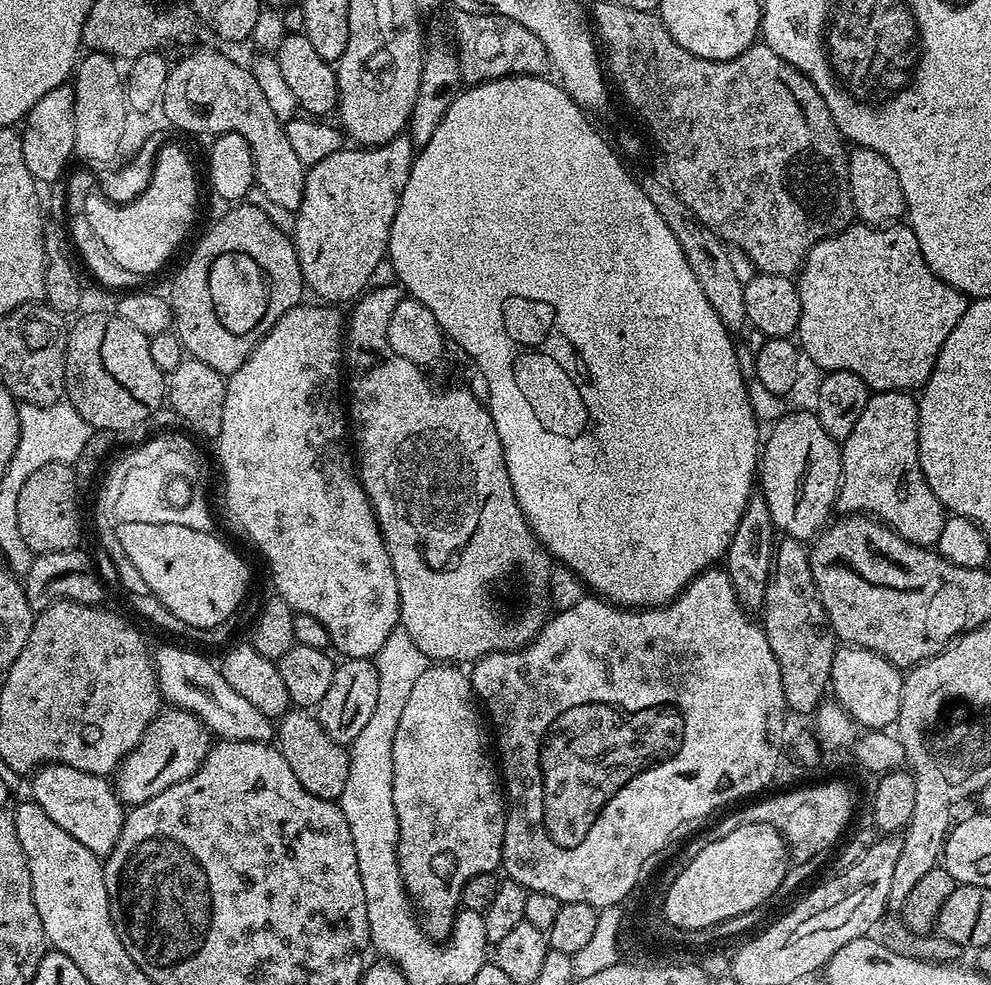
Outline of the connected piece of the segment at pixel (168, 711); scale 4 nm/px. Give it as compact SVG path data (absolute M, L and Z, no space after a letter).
M168 706L142 734L138 746L114 773L114 787L125 806L145 804L170 786L190 778L202 766L210 747L210 733L194 714L184 708Z

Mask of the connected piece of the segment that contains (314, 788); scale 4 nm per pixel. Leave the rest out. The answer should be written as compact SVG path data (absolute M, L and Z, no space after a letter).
M304 710L285 712L279 717L274 740L286 762L290 762L290 770L294 770L294 778L302 782L305 790L323 800L339 801L342 790L346 790L349 749L334 742L334 738L326 734L326 730L315 715Z

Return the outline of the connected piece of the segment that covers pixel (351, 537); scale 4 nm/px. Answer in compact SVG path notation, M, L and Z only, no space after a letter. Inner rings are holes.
M301 302L296 305L295 308L291 308L286 314L282 314L282 318L278 318L278 322L272 329L261 338L258 342L256 349L250 354L250 358L246 358L246 362L242 362L242 366L238 366L238 370L234 370L226 380L226 398L224 399L224 405L222 406L222 430L218 437L218 443L220 443L220 468L224 471L224 500L228 503L228 508L232 511L232 516L238 523L244 527L244 532L250 539L256 543L258 551L264 555L264 560L268 563L268 568L272 571L272 584L274 587L275 595L281 596L292 611L305 612L310 614L314 618L318 618L318 622L322 622L322 626L326 626L326 634L330 634L330 645L333 649L337 648L341 653L341 657L353 660L354 658L362 658L367 660L374 658L378 654L378 650L382 650L382 642L386 642L386 638L390 638L390 634L398 626L400 618L400 603L398 602L398 582L394 578L394 566L390 566L390 554L386 550L386 542L382 538L380 533L380 527L376 521L376 515L372 513L372 503L368 500L368 495L364 493L364 488L360 485L360 477L358 475L357 465L354 463L353 453L350 451L350 444L344 441L344 428L346 432L346 408L340 405L340 392L342 396L342 365L346 360L346 324L340 316L335 307L321 306L319 303L308 304L309 302Z

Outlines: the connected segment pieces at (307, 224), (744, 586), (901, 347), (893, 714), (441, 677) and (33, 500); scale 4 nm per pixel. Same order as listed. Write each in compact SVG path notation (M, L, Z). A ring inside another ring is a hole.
M407 134L395 136L390 142L378 144L375 146L343 146L336 153L330 154L326 158L322 158L316 164L311 165L304 174L304 193L302 194L302 202L299 208L295 209L296 225L291 232L292 244L296 248L298 254L298 262L302 266L302 274L304 282L309 293L312 292L324 302L331 302L333 305L340 306L343 300L352 302L357 299L367 289L371 282L371 275L375 272L375 268L386 260L388 251L388 239L390 238L390 226L394 222L394 214L398 210L398 202L402 190L406 186L406 182L410 178L410 170L414 159L414 145L412 139Z
M753 494L746 502L746 510L742 510L742 518L738 518L738 530L734 530L734 538L730 538L726 571L736 591L736 598L744 610L763 609L766 582L770 582L772 557L778 543L778 529L770 518L770 506L766 506L766 498L762 494Z
M853 222L836 236L820 240L808 252L798 273L800 321L795 330L798 347L824 368L825 373L858 374L872 392L908 392L923 389L936 365L938 354L968 309L964 293L951 288L926 266L918 238L911 227L873 226Z
M837 647L832 663L830 692L835 703L848 709L849 716L864 730L888 730L895 725L902 706L905 673L869 648Z
M432 662L414 681L410 698L406 698L406 707L402 710L402 719L398 721L398 731L394 734L392 757L394 812L398 814L398 866L404 888L414 901L420 927L429 939L438 942L448 940L452 934L452 923L461 907L460 895L466 882L479 872L496 872L502 864L506 797L497 761L490 751L489 733L488 736L484 733L485 721L478 708L476 713L475 707L469 673L447 662Z
M47 464L38 466L22 490L18 490L18 534L22 534L26 546L33 554L61 552L73 547L80 536L80 500L76 486L76 473L71 464Z

